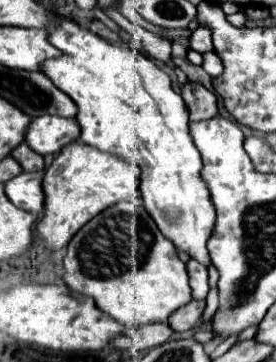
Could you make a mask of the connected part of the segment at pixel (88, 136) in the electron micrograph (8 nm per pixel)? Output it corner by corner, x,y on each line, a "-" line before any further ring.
65,21
55,31
49,31
49,41
61,49
63,55
59,59
45,61
41,69
63,93
67,93
77,103
77,123
81,127
79,139
91,147
97,147
99,151
113,153
123,161
137,165
141,169
141,195
145,201
145,211
153,217
161,233
173,241
177,251
185,251
191,259
209,267
211,259
207,241
213,235
215,209
209,197
209,189
201,179
201,153
189,137
185,103
181,95
171,89
169,77
143,53
111,45
73,21

